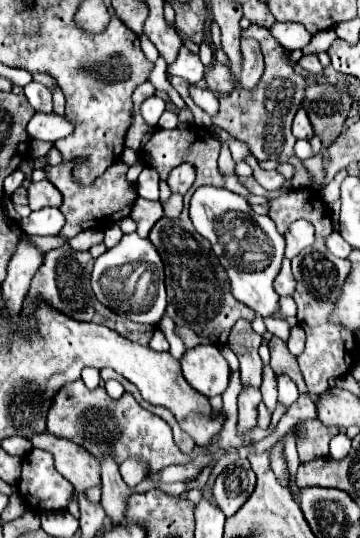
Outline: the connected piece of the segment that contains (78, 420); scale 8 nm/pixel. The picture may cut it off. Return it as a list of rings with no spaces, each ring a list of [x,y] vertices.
[[[82,380],[68,382],[60,388],[60,392],[54,394],[46,424],[48,432],[84,446],[96,458],[100,458],[100,454],[112,454],[112,458],[122,464],[128,456],[140,456],[148,462],[148,470],[160,470],[160,466],[190,462],[190,458],[196,458],[196,454],[204,452],[204,448],[198,446],[190,454],[180,452],[180,448],[172,440],[168,422],[144,410],[130,392],[124,392],[122,398],[112,400],[104,388],[88,390]]]

